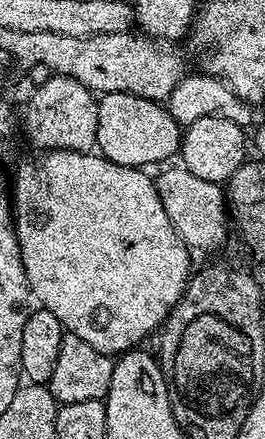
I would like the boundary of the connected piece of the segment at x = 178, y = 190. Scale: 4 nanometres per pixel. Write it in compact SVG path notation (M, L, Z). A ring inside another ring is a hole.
M176 167L167 169L160 177L154 178L157 195L161 199L161 207L165 207L165 215L169 215L169 223L177 231L188 249L215 249L229 233L229 210L225 189L218 181L197 179L193 171Z

